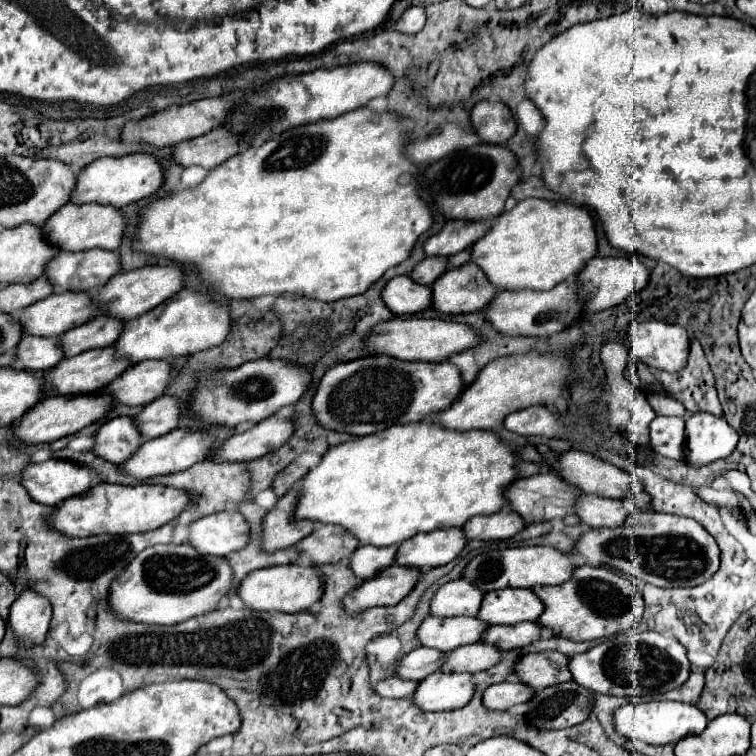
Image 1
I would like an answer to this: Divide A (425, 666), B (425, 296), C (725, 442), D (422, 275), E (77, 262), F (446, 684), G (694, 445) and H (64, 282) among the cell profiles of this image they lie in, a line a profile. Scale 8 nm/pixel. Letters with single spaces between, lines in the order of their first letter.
A
B
C G
D
E H
F

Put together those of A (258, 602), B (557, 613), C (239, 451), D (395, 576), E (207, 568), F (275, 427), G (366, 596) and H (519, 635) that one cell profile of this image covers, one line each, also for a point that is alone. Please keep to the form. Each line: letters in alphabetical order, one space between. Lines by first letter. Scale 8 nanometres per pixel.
A
B
C F
D G
E
H

